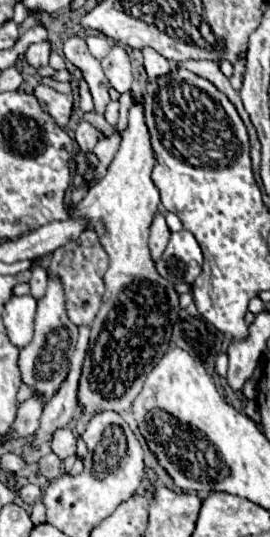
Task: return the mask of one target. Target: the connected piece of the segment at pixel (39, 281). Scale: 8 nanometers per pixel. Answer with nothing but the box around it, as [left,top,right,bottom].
[28,263,48,299]

